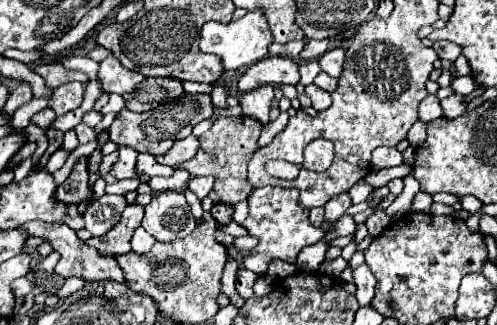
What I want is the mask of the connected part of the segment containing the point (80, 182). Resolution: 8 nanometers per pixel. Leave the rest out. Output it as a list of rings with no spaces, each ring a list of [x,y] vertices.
[[[81,157],[77,165],[73,167],[69,179],[57,187],[57,197],[59,201],[65,201],[69,205],[79,205],[83,201],[93,199],[93,189],[89,183],[89,173],[87,173],[88,157]]]

